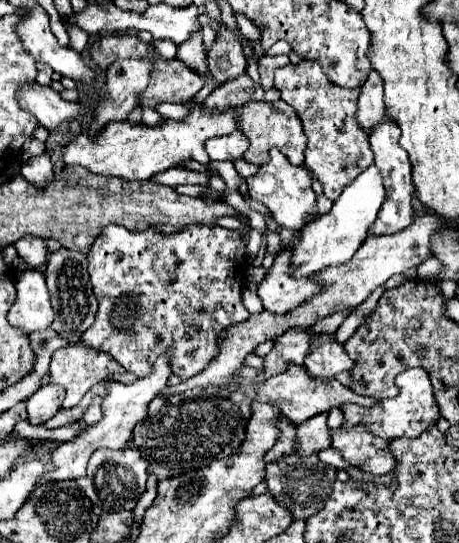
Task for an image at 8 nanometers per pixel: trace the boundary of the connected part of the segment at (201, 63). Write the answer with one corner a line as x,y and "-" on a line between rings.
191,35
191,39
187,39
187,43
181,43
177,47
177,59
181,59
183,63
187,63
187,67
191,67
197,75
201,75
203,79
213,79
215,87
219,87
221,83
211,75
209,71
209,63
207,63
207,55
203,51
203,41
201,35

